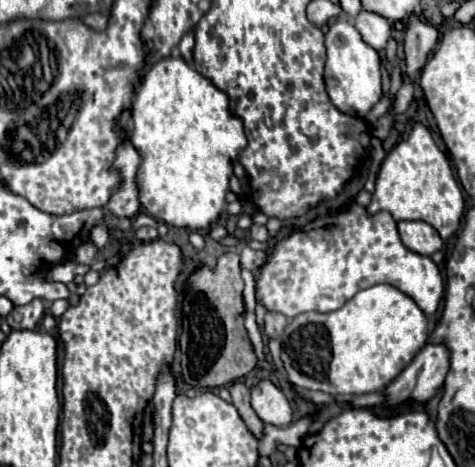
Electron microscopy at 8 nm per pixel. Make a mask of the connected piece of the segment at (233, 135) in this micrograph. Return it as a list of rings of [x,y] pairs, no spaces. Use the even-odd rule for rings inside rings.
[[[181,56],[161,58],[143,76],[133,98],[133,132],[131,142],[141,154],[139,166],[139,192],[141,204],[157,220],[189,230],[201,230],[211,226],[225,206],[225,194],[229,192],[229,176],[233,174],[231,162],[247,144],[239,118],[229,112],[229,98],[215,84],[193,70]]]

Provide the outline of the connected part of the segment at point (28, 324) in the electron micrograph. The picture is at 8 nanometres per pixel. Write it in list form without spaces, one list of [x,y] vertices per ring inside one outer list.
[[[35,300],[27,306],[17,306],[13,308],[11,314],[7,314],[7,324],[13,330],[35,330],[37,324],[41,322],[41,316],[45,312],[45,302]]]

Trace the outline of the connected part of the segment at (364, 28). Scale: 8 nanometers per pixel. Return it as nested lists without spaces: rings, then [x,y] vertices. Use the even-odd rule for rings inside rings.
[[[361,10],[355,18],[355,28],[363,36],[363,40],[377,52],[385,50],[385,44],[391,36],[391,24],[387,22],[387,18],[369,10]]]

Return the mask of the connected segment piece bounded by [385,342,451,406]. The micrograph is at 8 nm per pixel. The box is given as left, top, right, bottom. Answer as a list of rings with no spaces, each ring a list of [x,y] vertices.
[[[427,342],[411,360],[407,370],[403,370],[403,374],[399,374],[399,378],[385,388],[389,406],[397,406],[405,398],[427,402],[445,382],[449,372],[449,356],[451,352],[445,344]]]

